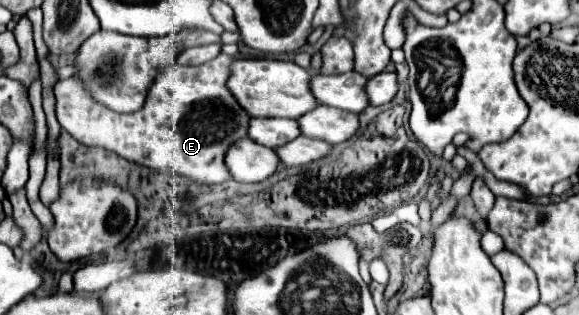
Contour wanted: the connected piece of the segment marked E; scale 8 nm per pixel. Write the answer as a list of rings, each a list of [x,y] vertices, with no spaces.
[[[219,54],[201,66],[173,64],[159,74],[141,110],[117,114],[93,102],[77,78],[67,78],[55,86],[55,112],[63,130],[85,146],[97,146],[121,158],[163,172],[177,172],[201,184],[229,180],[225,170],[225,150],[247,136],[249,116],[225,90],[231,56]]]

